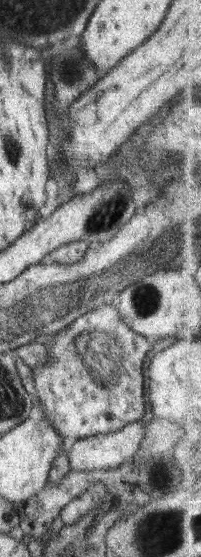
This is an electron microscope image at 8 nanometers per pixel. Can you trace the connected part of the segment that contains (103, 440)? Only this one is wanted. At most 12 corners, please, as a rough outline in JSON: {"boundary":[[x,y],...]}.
{"boundary":[[147,424],[71,440],[71,471],[115,469],[137,454]]}

